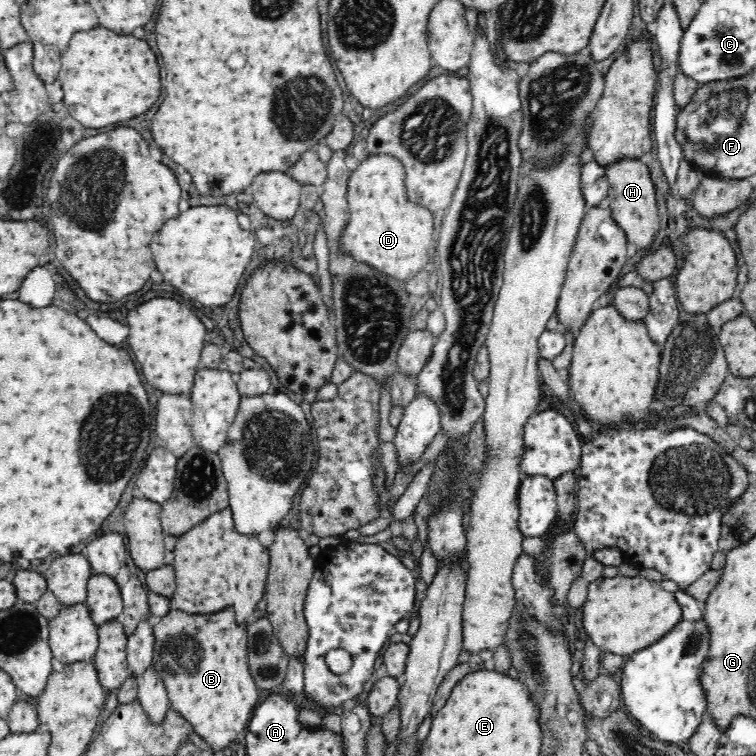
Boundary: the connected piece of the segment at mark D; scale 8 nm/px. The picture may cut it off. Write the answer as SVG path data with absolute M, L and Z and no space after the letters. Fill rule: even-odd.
M370 154L349 176L346 199L349 219L339 236L339 250L400 281L408 280L430 262L434 222L427 208L408 200L405 166L394 156Z

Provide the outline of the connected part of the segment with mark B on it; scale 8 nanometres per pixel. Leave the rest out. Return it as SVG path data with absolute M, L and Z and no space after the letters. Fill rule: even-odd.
M172 608L153 626L151 667L163 680L173 708L212 751L241 739L258 706L258 688L249 671L247 625L238 625L232 608L190 615Z

